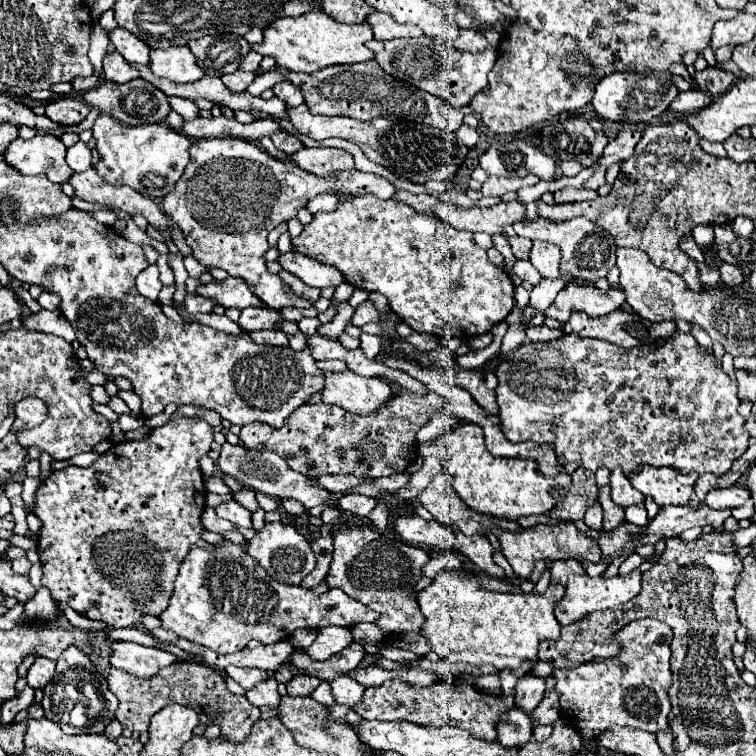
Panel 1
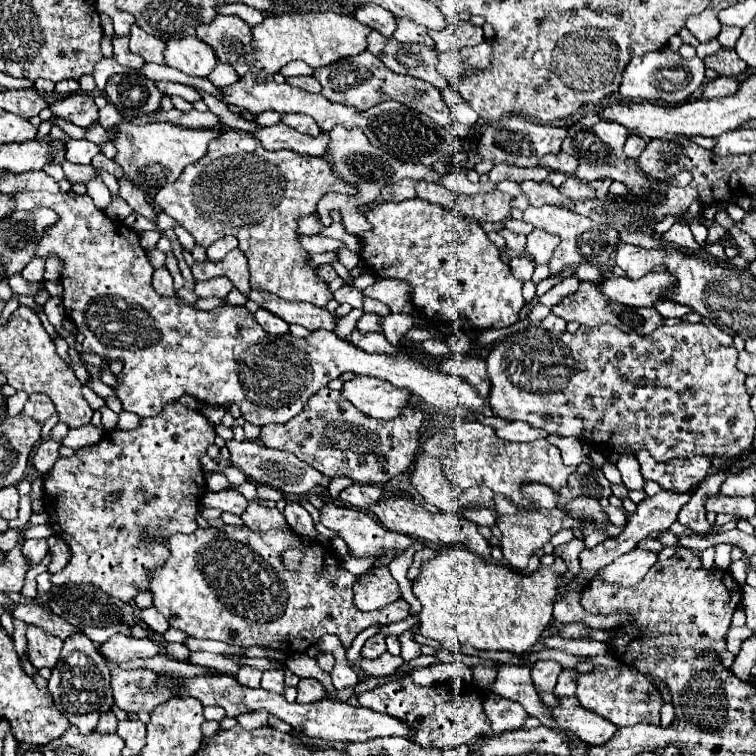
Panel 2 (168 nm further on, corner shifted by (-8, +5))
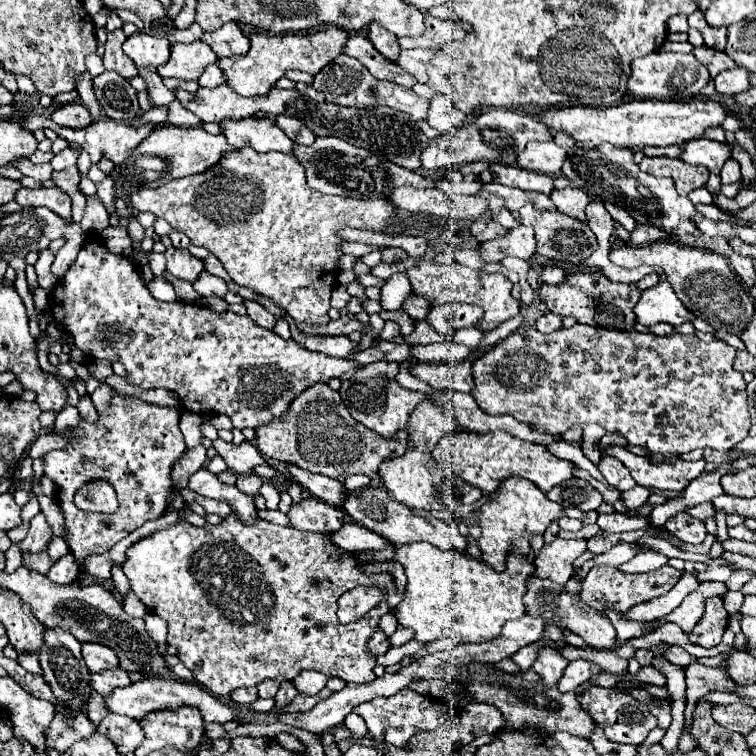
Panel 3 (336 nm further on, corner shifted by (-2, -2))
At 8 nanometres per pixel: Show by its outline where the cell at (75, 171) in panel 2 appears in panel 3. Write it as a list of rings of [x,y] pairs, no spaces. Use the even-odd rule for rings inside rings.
[[[20,158],[14,162],[16,170],[22,172],[24,176],[30,176],[34,180],[40,180],[40,182],[50,182],[52,178],[52,166],[50,164],[32,164],[28,158]]]

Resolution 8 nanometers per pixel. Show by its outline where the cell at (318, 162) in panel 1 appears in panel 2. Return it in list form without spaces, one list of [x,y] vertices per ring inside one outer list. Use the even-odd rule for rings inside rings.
[[[276,123],[272,127],[262,127],[254,131],[254,135],[268,151],[288,149],[288,151],[294,151],[300,155],[312,155],[312,157],[324,157],[328,153],[326,133],[320,133],[318,137],[310,137],[310,135],[296,133],[294,129],[288,129],[284,123]]]

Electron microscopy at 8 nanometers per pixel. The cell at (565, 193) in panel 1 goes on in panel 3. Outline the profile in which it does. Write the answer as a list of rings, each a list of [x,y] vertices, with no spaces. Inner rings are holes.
[[[568,186],[568,188],[562,188],[562,190],[554,190],[550,194],[550,198],[560,212],[564,212],[568,216],[574,216],[578,220],[586,220],[584,208],[588,206],[590,198],[582,190]]]

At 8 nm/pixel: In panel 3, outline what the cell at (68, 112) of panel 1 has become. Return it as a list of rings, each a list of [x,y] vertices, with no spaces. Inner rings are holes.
[[[72,102],[72,104],[64,104],[60,108],[56,108],[56,112],[52,114],[52,120],[60,126],[68,126],[68,128],[86,128],[92,124],[92,116],[88,112],[88,108],[80,102]]]

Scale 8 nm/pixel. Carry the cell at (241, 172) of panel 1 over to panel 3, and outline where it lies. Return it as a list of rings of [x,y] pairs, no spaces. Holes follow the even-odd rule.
[[[240,148],[238,152],[226,154],[204,174],[170,180],[170,184],[158,188],[142,188],[130,196],[130,204],[136,210],[152,212],[158,218],[164,218],[172,228],[184,232],[194,246],[210,250],[236,284],[254,288],[254,292],[262,292],[262,296],[274,300],[274,304],[280,308],[286,308],[296,322],[306,324],[330,322],[328,308],[330,294],[336,288],[340,272],[340,244],[346,242],[338,236],[338,230],[350,226],[386,234],[386,228],[396,216],[396,206],[390,204],[390,200],[358,200],[314,192],[306,184],[302,164],[292,154],[258,154],[252,148]]]

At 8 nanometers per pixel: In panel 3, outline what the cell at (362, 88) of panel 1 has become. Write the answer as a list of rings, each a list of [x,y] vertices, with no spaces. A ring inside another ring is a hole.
[[[346,54],[334,58],[328,66],[324,66],[316,76],[314,84],[316,90],[326,94],[326,102],[334,102],[340,106],[354,106],[354,108],[374,108],[374,106],[390,106],[394,110],[406,112],[412,120],[424,120],[428,112],[428,100],[414,94],[410,88],[402,88],[392,82],[376,80],[356,58]]]

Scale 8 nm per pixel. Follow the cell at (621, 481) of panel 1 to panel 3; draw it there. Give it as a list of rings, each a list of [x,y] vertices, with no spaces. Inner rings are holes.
[[[602,456],[600,462],[596,464],[596,468],[602,472],[602,476],[606,478],[606,482],[618,490],[630,490],[634,488],[634,478],[630,476],[628,468],[620,462],[620,460],[614,460],[610,456]]]

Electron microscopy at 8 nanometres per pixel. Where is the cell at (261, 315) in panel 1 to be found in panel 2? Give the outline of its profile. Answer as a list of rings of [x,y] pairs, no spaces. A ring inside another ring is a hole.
[[[254,289],[250,291],[248,299],[258,303],[258,307],[268,309],[272,315],[284,319],[286,323],[296,323],[296,325],[302,325],[302,327],[312,329],[312,331],[318,331],[318,329],[332,331],[334,329],[336,317],[322,307],[308,305],[308,303],[290,303],[290,301],[280,299],[280,297],[274,297],[272,293],[254,291]]]

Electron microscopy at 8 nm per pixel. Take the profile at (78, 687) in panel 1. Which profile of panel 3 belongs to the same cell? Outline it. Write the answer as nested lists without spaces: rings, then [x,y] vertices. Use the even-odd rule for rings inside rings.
[[[62,628],[46,630],[46,636],[42,640],[44,640],[44,646],[42,646],[42,652],[38,652],[38,660],[46,682],[52,686],[52,692],[56,694],[56,698],[64,704],[64,710],[80,710],[80,706],[90,696],[90,672],[82,660],[80,642]]]

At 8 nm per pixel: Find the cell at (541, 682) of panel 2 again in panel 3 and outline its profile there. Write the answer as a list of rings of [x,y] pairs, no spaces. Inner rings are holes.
[[[542,646],[538,650],[538,658],[536,658],[532,670],[542,676],[542,680],[544,680],[546,686],[556,686],[568,664],[570,662],[560,654],[558,648]]]

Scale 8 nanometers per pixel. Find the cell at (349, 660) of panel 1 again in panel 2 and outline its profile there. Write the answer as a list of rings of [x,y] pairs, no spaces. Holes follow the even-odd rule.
[[[378,633],[378,635],[370,637],[370,639],[364,643],[364,647],[362,647],[362,657],[366,657],[366,659],[376,659],[376,657],[380,657],[384,651],[386,651],[384,635]]]

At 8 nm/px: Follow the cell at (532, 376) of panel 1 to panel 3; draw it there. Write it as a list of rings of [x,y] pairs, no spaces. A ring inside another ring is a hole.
[[[574,324],[572,328],[558,328],[550,334],[542,334],[536,328],[520,328],[514,334],[510,334],[506,340],[498,342],[490,352],[480,356],[478,360],[472,362],[472,376],[474,376],[474,390],[470,392],[472,398],[478,402],[478,406],[492,416],[500,414],[510,414],[520,422],[532,424],[540,432],[548,432],[552,436],[562,436],[572,424],[590,424],[596,422],[604,426],[608,432],[620,432],[628,444],[638,444],[646,446],[652,452],[652,462],[662,462],[662,460],[676,460],[680,454],[696,450],[696,448],[714,448],[714,450],[730,450],[734,444],[738,444],[742,438],[748,436],[750,430],[750,414],[748,414],[748,404],[746,404],[746,382],[740,372],[734,370],[734,356],[736,350],[720,340],[712,342],[702,342],[694,334],[684,336],[684,334],[670,334],[670,336],[656,336],[650,332],[618,332],[618,330],[606,330],[598,326],[586,326],[586,324]]]

